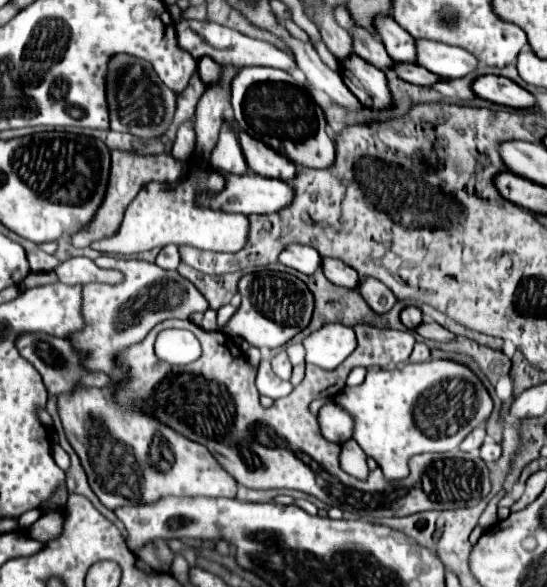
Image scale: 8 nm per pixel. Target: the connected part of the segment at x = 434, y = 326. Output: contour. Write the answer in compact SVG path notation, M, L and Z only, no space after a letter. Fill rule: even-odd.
M424 319L418 327L414 327L414 333L418 333L424 339L440 341L440 343L446 343L446 341L454 339L454 333L446 331L442 325L438 325L436 321L430 321L430 319Z

